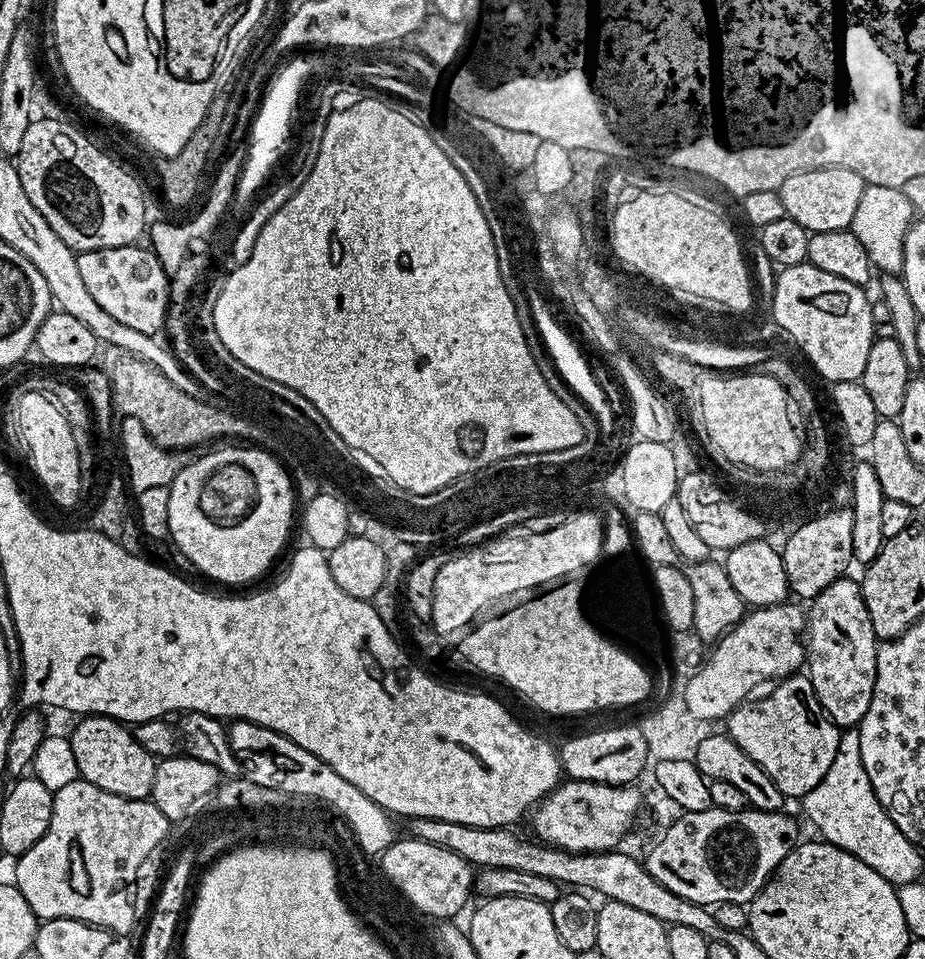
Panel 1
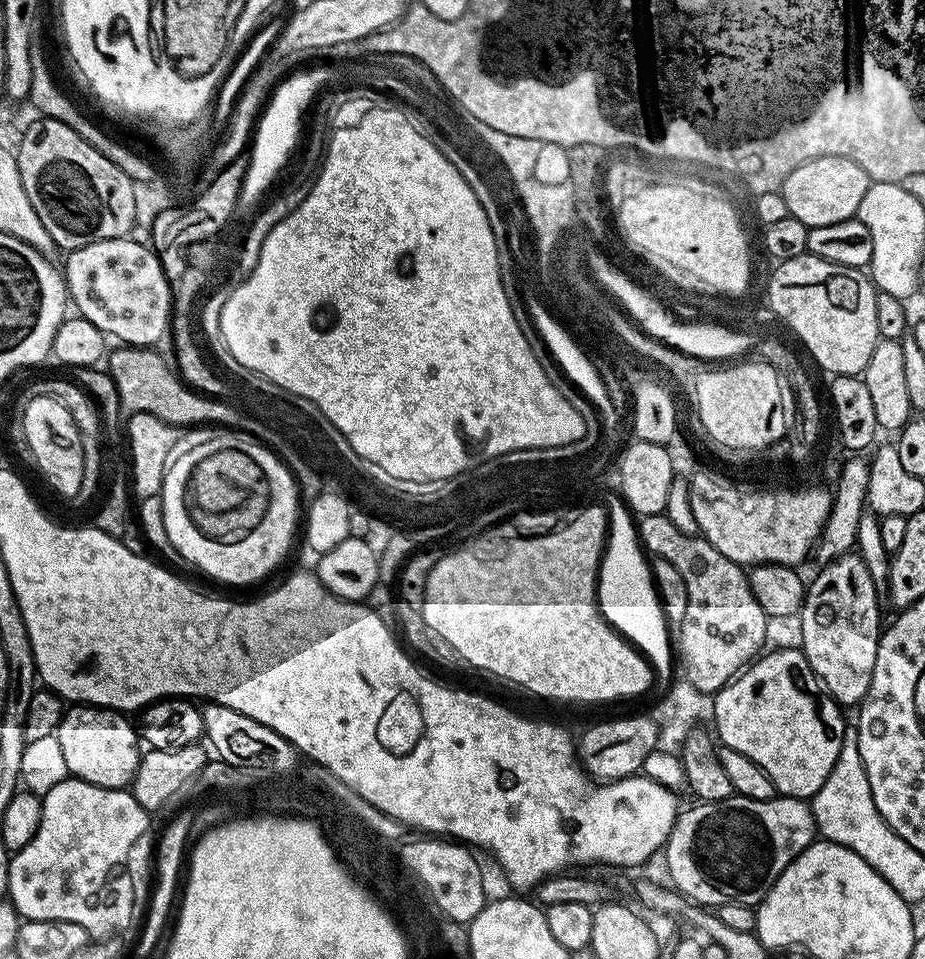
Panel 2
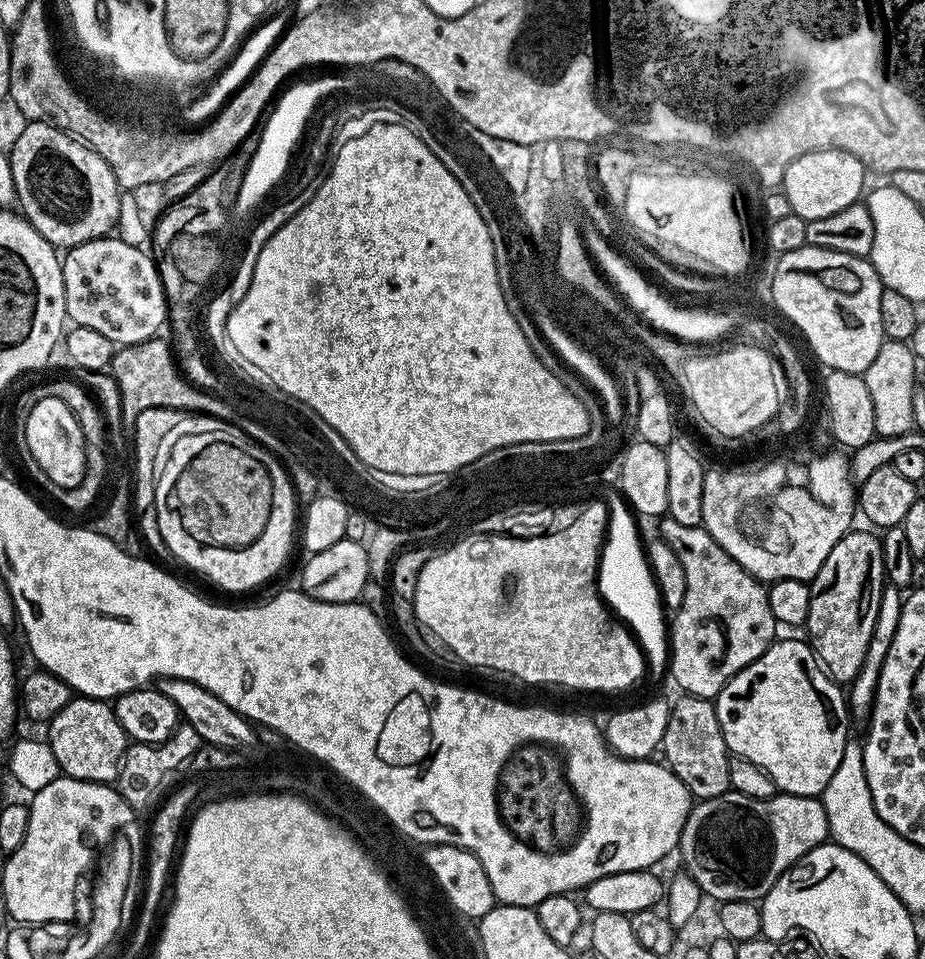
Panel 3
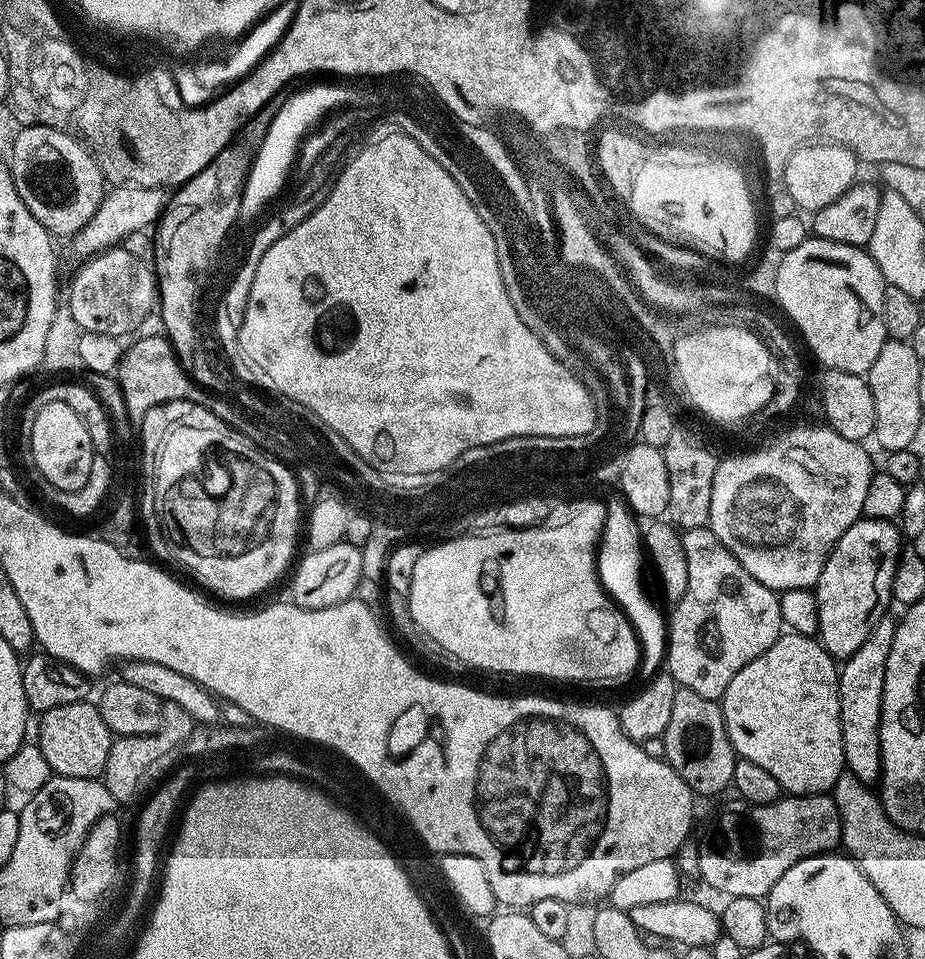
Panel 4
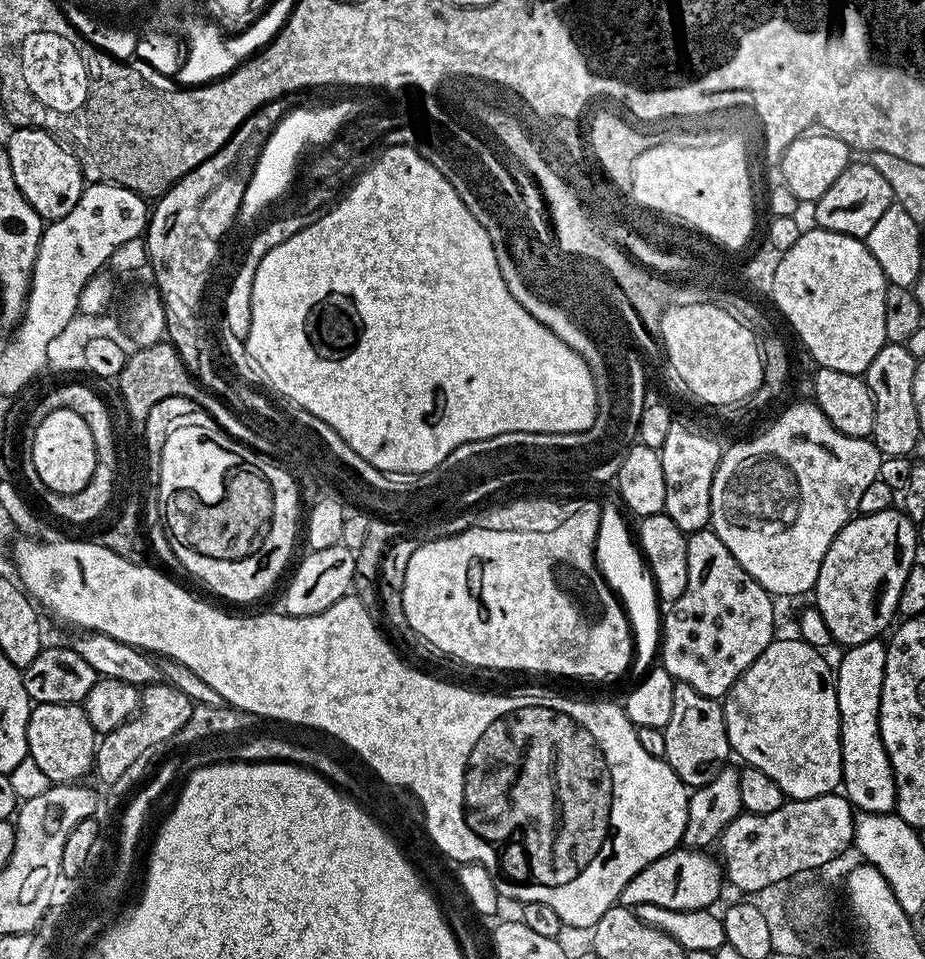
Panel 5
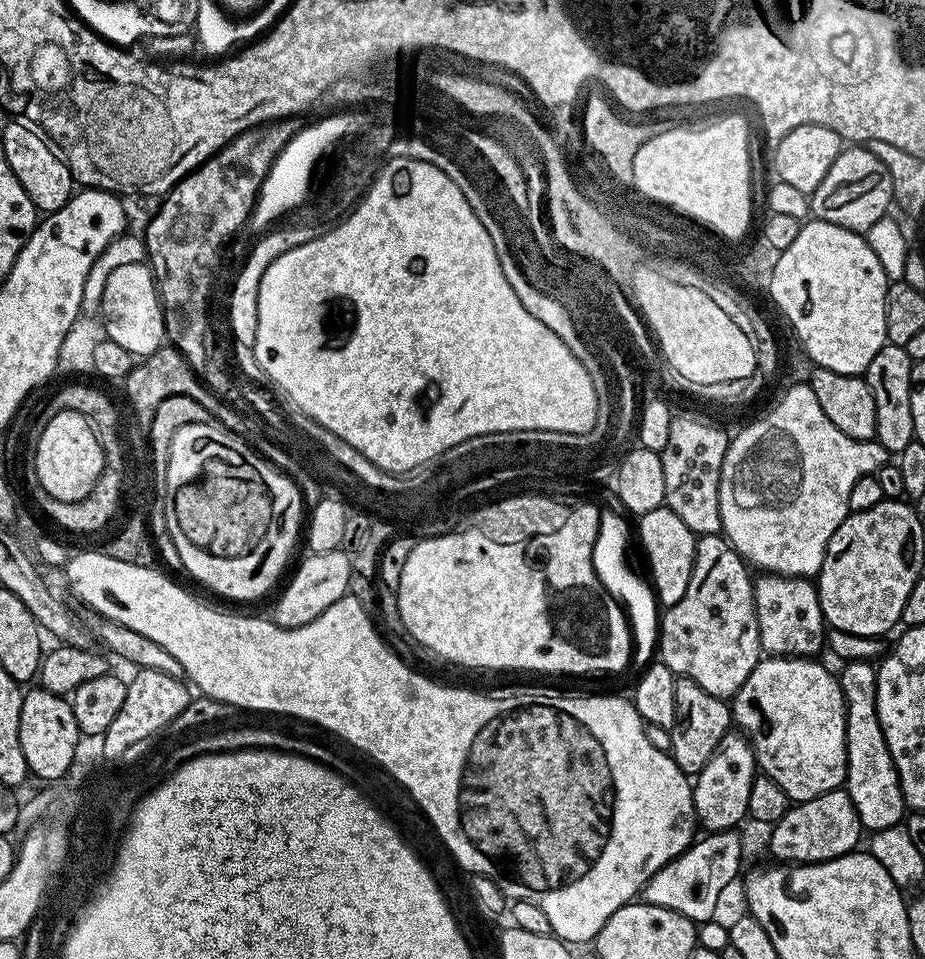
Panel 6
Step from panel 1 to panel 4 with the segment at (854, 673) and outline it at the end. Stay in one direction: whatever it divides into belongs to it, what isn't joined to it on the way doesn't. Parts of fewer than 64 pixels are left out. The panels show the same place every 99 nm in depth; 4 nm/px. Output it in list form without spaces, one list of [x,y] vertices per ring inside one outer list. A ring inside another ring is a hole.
[[[861,518],[848,527],[846,534],[842,534],[840,541],[828,553],[822,574],[816,579],[814,593],[817,598],[818,639],[834,658],[847,658],[854,654],[889,611],[888,604],[893,603],[894,570],[902,551],[900,540],[902,541],[902,533],[893,521]]]

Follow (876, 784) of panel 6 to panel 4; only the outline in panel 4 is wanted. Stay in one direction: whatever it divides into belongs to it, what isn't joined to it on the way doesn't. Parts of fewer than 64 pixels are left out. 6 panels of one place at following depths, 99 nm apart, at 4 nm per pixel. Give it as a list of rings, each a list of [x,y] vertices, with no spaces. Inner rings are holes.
[[[885,614],[876,624],[866,642],[848,656],[838,672],[839,724],[842,726],[844,767],[864,785],[872,786],[882,775],[880,763],[881,698],[884,696],[886,662],[896,633],[897,621]]]

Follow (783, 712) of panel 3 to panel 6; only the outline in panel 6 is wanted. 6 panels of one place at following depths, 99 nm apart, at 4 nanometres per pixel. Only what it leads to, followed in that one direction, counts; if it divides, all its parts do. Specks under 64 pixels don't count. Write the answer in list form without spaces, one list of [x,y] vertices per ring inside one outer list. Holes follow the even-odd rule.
[[[768,656],[767,658],[762,658],[754,666],[750,678],[746,678],[746,682],[742,682],[742,686],[730,700],[735,727],[739,729],[743,735],[748,737],[752,746],[752,752],[756,756],[759,771],[763,773],[763,775],[774,778],[774,782],[778,782],[778,786],[782,786],[782,790],[786,790],[789,801],[792,802],[812,800],[815,796],[837,791],[848,778],[848,759],[846,758],[847,714],[845,712],[843,690],[840,689],[839,679],[834,675],[834,672],[832,674],[830,669],[823,668],[818,661],[819,659],[805,658],[803,656]]]

